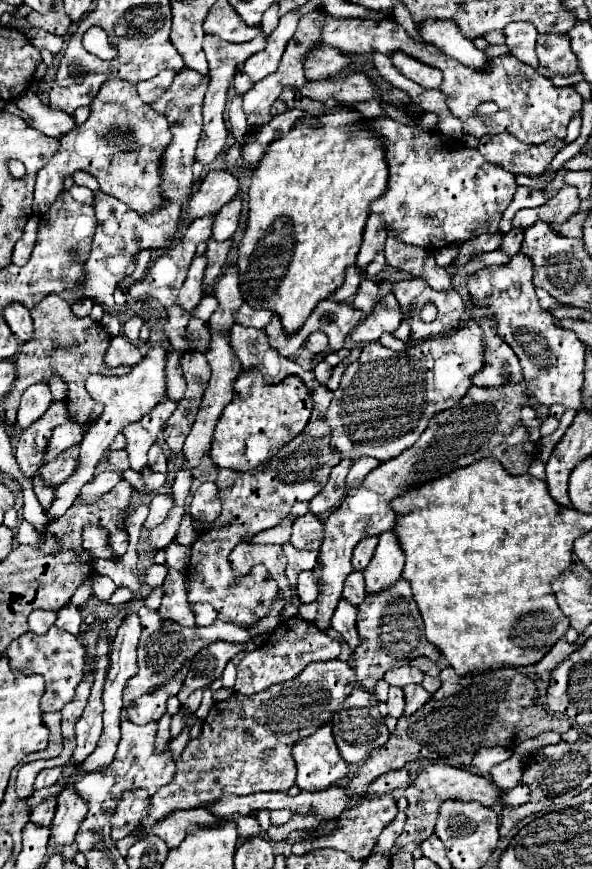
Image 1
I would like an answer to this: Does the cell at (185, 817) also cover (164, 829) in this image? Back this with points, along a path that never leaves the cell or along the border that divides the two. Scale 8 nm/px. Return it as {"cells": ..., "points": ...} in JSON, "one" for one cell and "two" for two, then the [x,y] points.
{"cells":"one","points":[[175,827]]}

